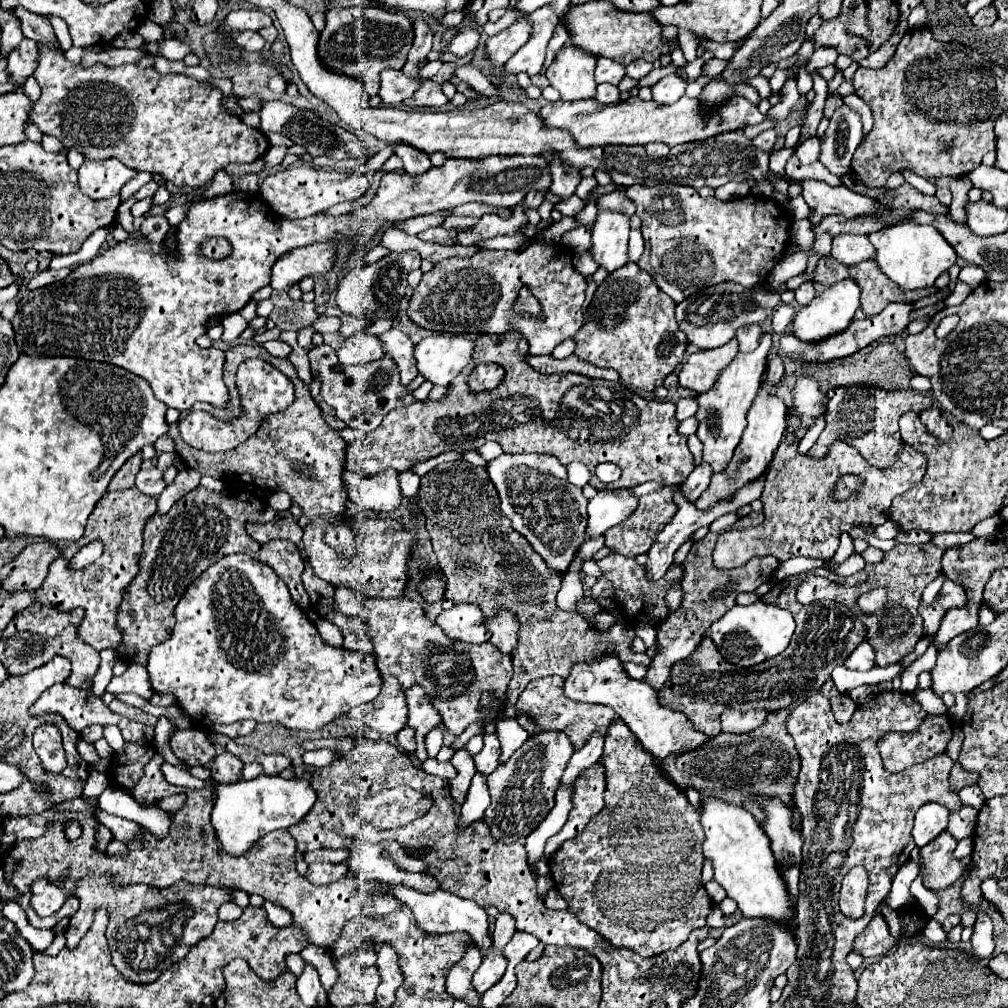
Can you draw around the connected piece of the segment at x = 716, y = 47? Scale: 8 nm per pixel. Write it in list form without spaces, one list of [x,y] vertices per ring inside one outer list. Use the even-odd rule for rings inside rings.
[[[700,39],[700,45],[706,51],[710,51],[716,59],[722,59],[722,61],[728,61],[736,53],[736,47],[738,47],[738,43],[712,43],[708,39]]]

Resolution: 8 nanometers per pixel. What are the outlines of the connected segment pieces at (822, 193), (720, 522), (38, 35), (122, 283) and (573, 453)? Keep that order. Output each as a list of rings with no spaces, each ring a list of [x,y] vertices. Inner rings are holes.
[[[798,181],[802,187],[802,197],[808,203],[812,215],[808,217],[810,229],[814,231],[818,221],[826,215],[842,215],[846,219],[854,219],[860,215],[884,215],[888,209],[878,205],[874,199],[858,195],[846,187],[832,187],[820,181]]]
[[[736,511],[727,513],[722,517],[716,519],[709,525],[709,530],[712,532],[720,532],[725,531],[730,526],[732,526],[737,520],[739,516]]]
[[[16,7],[14,13],[20,17],[22,21],[22,29],[26,31],[26,37],[34,39],[34,41],[44,41],[48,43],[50,47],[56,43],[56,35],[52,31],[52,25],[46,17],[36,17],[34,13],[22,9],[22,7]]]
[[[486,157],[486,159],[446,159],[444,167],[432,167],[424,175],[410,177],[408,173],[386,173],[380,181],[380,191],[376,197],[348,215],[312,215],[306,219],[284,219],[272,213],[260,193],[242,193],[232,191],[222,197],[204,199],[190,207],[186,219],[174,229],[174,249],[168,249],[164,243],[172,231],[164,215],[148,216],[138,231],[130,239],[116,243],[114,247],[102,251],[88,263],[78,265],[66,279],[46,285],[42,289],[28,291],[18,301],[18,313],[12,319],[16,331],[16,341],[22,353],[30,357],[80,357],[90,361],[104,361],[118,365],[134,375],[144,377],[156,399],[174,407],[178,411],[190,409],[196,401],[210,403],[214,407],[226,407],[230,397],[222,381],[224,353],[210,347],[202,349],[196,345],[196,337],[204,333],[206,321],[214,317],[224,317],[240,311],[250,299],[252,293],[270,283],[272,265],[290,249],[314,245],[320,241],[348,243],[354,237],[372,239],[380,227],[404,221],[416,215],[436,213],[440,209],[454,209],[458,205],[478,201],[490,203],[496,207],[516,207],[530,189],[548,189],[550,187],[550,165],[544,157]],[[138,237],[146,237],[146,243],[140,243]],[[210,237],[226,237],[232,245],[228,257],[214,261],[200,253],[202,241]]]
[[[504,333],[504,335],[480,335],[476,339],[474,357],[464,371],[450,383],[448,393],[438,401],[414,401],[406,409],[390,411],[378,429],[370,431],[364,439],[348,445],[344,469],[352,471],[360,477],[374,477],[384,469],[396,469],[398,473],[412,469],[416,463],[432,459],[446,451],[472,451],[480,449],[488,441],[496,441],[502,445],[504,453],[548,453],[554,455],[562,465],[572,461],[584,461],[592,471],[592,485],[600,491],[600,479],[594,469],[600,463],[616,463],[622,469],[622,475],[616,483],[608,487],[614,489],[630,489],[646,481],[662,481],[666,485],[680,485],[686,481],[690,471],[694,469],[694,457],[686,445],[686,437],[678,435],[678,419],[676,405],[672,401],[648,401],[632,391],[628,391],[620,381],[604,381],[590,379],[574,373],[560,375],[544,375],[530,369],[524,361],[528,355],[526,339],[520,333]],[[492,361],[506,369],[506,379],[494,391],[470,393],[466,385],[466,377],[478,363]]]

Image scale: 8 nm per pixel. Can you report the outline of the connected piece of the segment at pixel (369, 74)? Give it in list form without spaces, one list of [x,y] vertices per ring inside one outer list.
[[[348,7],[348,9],[328,9],[326,29],[320,33],[320,59],[330,65],[332,71],[342,75],[352,75],[362,79],[370,95],[378,95],[380,71],[386,67],[402,69],[414,41],[412,21],[404,13],[390,13],[382,7]]]

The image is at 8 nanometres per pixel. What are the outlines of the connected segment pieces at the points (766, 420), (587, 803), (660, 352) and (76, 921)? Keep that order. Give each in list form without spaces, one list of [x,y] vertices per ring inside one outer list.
[[[758,395],[754,399],[754,405],[748,409],[748,427],[742,435],[742,441],[738,445],[738,449],[734,451],[734,457],[728,465],[728,469],[724,473],[712,475],[712,483],[710,487],[702,493],[702,497],[694,503],[696,509],[708,509],[714,501],[728,497],[730,493],[734,493],[736,489],[740,489],[742,485],[746,485],[748,481],[758,479],[764,469],[768,467],[768,463],[772,461],[772,455],[776,451],[776,447],[782,441],[782,435],[786,431],[786,413],[788,407],[784,405],[784,401],[776,395]]]
[[[596,763],[578,777],[578,781],[574,783],[572,803],[574,803],[574,809],[566,825],[546,843],[546,857],[552,857],[564,841],[582,833],[590,817],[602,811],[604,807],[604,767],[602,765]]]
[[[636,263],[610,273],[596,289],[588,305],[584,325],[574,333],[574,355],[598,367],[616,369],[626,385],[654,391],[676,369],[686,353],[686,335],[674,321],[676,303],[658,289],[654,279]]]
[[[104,873],[100,877],[84,877],[84,879],[76,881],[72,893],[80,899],[80,909],[74,915],[74,919],[68,923],[68,929],[64,933],[66,949],[78,947],[80,939],[84,937],[84,933],[88,931],[88,927],[92,923],[94,909],[98,909],[98,905],[108,907],[110,909],[108,943],[112,949],[112,963],[132,983],[152,983],[158,973],[166,971],[172,963],[184,959],[186,953],[190,951],[190,947],[194,947],[198,941],[202,941],[204,937],[208,937],[212,933],[216,917],[218,917],[218,907],[226,901],[232,901],[230,889],[222,889],[222,887],[192,885],[192,883],[178,883],[178,885],[170,885],[168,889],[158,889],[158,887],[150,887],[150,885],[124,885],[122,887],[122,885],[114,885],[108,877],[110,877],[110,873]]]

